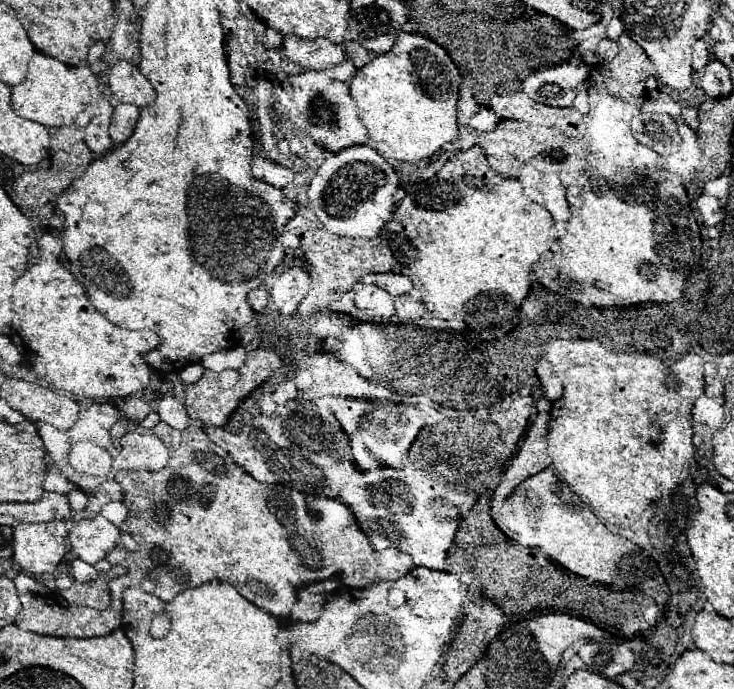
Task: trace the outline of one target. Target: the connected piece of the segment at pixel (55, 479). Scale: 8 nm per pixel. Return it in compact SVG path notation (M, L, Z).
M47 469L45 477L41 481L41 487L43 487L43 491L57 491L57 493L63 493L63 495L67 495L73 489L73 485L53 469Z

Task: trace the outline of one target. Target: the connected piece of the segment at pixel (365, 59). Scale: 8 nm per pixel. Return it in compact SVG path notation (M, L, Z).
M355 41L345 43L345 51L347 51L347 55L355 61L357 67L363 67L363 65L367 65L367 63L373 59L373 53L367 51L363 45L359 45L359 43L355 43Z

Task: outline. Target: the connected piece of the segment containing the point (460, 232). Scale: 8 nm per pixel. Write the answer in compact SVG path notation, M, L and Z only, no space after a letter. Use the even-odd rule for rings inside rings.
M469 147L455 153L443 169L421 183L413 183L405 197L395 203L389 223L377 237L353 239L329 233L319 221L307 221L301 215L289 221L287 229L301 239L301 251L309 265L311 291L301 303L301 313L309 315L325 311L329 303L341 297L367 273L403 273L413 281L427 311L437 319L461 319L481 339L497 339L509 333L519 321L521 303L527 297L533 267L545 251L555 243L555 221L543 205L525 197L517 179L505 179L487 165L487 157L479 147Z

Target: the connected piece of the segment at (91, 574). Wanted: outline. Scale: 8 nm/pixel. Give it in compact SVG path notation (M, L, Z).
M79 559L73 563L71 575L73 575L75 581L95 581L95 579L97 579L95 567L91 567L91 565L87 565L87 563L79 561Z

